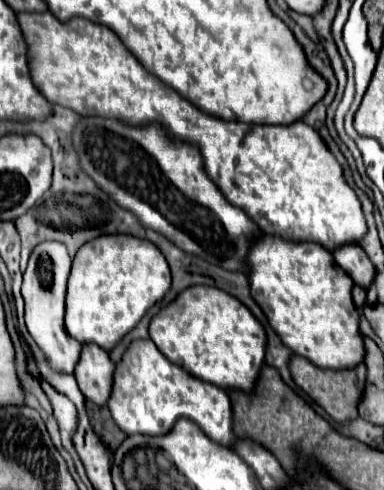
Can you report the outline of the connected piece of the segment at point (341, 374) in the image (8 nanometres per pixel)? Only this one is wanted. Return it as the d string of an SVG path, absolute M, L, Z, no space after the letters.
M292 355L288 367L290 367L290 373L292 373L294 383L304 393L308 393L334 421L346 423L346 421L350 421L350 419L354 419L358 415L356 413L356 405L362 399L364 379L366 379L366 367L364 367L364 363L358 363L352 369L334 371L334 369L320 369L312 361L308 361L308 359L300 357L300 355Z

